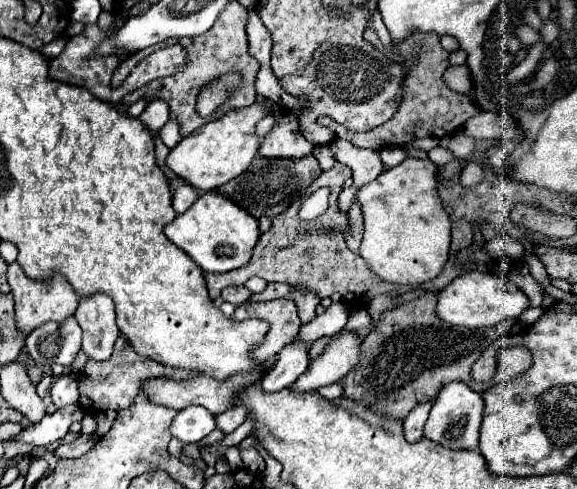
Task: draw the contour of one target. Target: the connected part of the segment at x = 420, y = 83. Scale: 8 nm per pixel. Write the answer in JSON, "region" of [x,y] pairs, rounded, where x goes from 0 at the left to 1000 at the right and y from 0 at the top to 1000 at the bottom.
{"region":[[[643,55],[633,59],[629,76],[633,76],[640,88],[646,88],[646,92],[650,92],[657,104],[664,104],[664,108],[688,104],[692,112],[709,117],[712,104],[716,104],[723,92],[730,96],[730,108],[726,108],[723,133],[705,149],[705,157],[702,157],[702,166],[698,166],[698,207],[695,207],[688,231],[685,231],[674,247],[667,247],[664,256],[643,264],[640,272],[612,272],[612,268],[605,268],[601,260],[581,252],[574,239],[556,239],[556,243],[553,243],[553,252],[556,252],[556,256],[567,256],[570,264],[577,264],[588,284],[601,284],[601,288],[608,288],[615,301],[653,305],[653,309],[657,309],[660,301],[702,297],[702,292],[712,292],[712,288],[730,284],[730,280],[771,280],[771,276],[782,276],[782,272],[789,272],[813,239],[820,239],[820,235],[830,231],[827,219],[816,211],[816,202],[813,202],[809,194],[799,194],[799,190],[778,182],[778,178],[768,170],[764,153],[768,153],[771,137],[778,137],[778,129],[771,129],[771,100],[764,96],[761,76],[757,76],[754,67],[716,67],[716,72],[709,72],[705,80],[698,80],[695,88],[674,92],[674,96],[660,92],[653,67],[650,67]]]}

